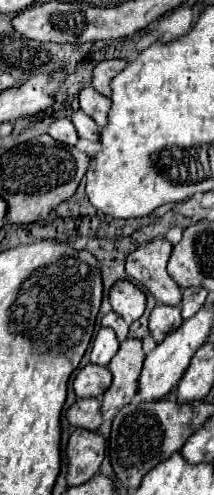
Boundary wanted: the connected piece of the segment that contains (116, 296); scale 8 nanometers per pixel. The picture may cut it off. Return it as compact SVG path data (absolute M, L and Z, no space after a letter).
M119 280L111 288L109 302L111 302L113 312L121 314L121 318L125 318L129 322L135 322L145 312L147 298L145 298L145 294L133 282Z

